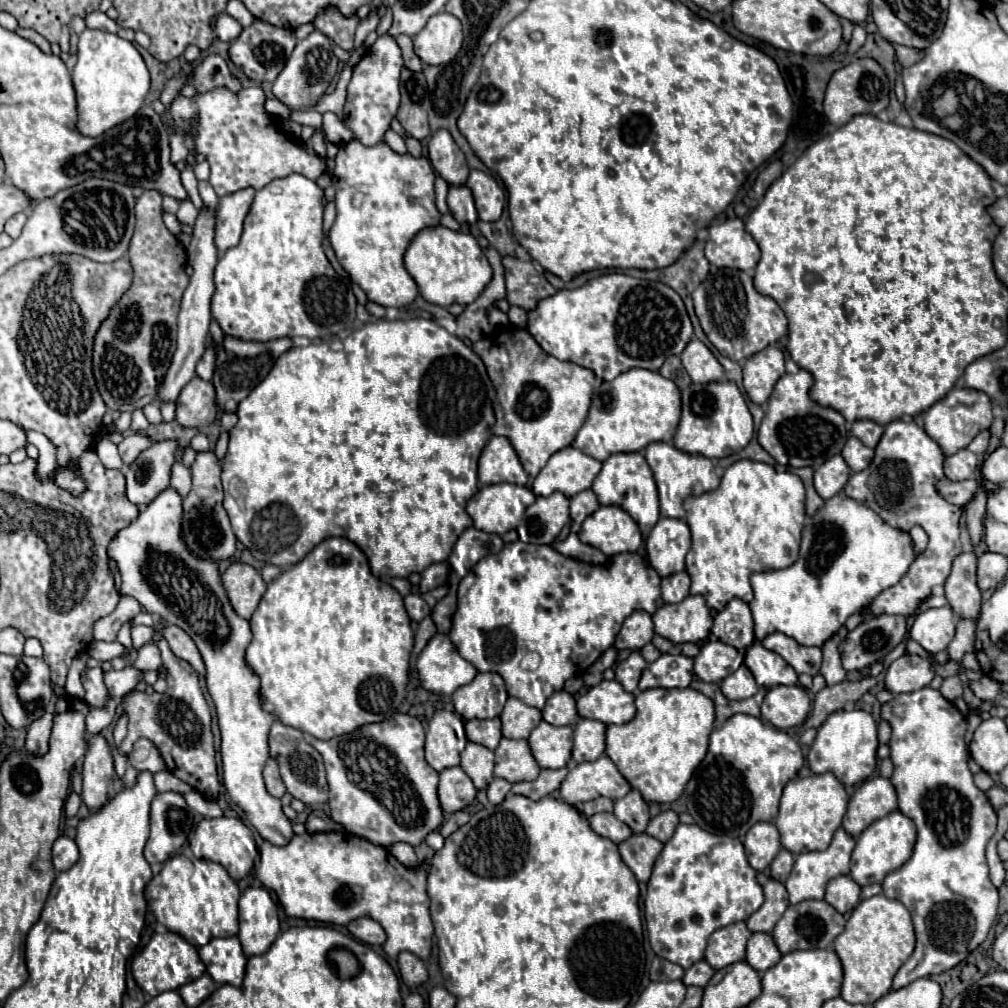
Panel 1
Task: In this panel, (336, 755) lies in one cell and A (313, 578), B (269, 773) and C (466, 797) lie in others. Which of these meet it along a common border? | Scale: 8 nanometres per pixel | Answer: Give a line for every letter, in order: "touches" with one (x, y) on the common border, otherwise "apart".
A: touches (351, 731)
B: apart
C: touches (438, 796)

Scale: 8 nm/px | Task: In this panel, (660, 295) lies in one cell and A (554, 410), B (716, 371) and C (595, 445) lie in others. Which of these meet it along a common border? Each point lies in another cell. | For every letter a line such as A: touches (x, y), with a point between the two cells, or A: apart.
A: touches (557, 357)
B: touches (686, 346)
C: touches (628, 370)

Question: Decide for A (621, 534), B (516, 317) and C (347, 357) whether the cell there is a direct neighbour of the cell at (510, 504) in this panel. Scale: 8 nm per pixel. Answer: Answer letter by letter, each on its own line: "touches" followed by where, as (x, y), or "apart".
A: apart
B: apart
C: touches (466, 510)

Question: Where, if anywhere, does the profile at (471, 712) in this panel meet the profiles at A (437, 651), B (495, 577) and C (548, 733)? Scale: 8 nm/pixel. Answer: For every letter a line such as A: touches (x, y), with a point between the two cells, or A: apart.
A: touches (464, 684)
B: touches (500, 675)
C: apart

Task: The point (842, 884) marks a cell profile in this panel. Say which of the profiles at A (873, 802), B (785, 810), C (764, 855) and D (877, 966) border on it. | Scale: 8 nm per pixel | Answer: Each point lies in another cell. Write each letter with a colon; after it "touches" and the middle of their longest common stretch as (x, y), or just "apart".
A: apart
B: apart
C: apart
D: touches (854, 908)

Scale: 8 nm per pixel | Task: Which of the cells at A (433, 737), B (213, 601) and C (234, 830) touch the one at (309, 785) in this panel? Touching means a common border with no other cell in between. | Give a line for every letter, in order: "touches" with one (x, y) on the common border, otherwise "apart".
A: apart
B: touches (268, 737)
C: apart

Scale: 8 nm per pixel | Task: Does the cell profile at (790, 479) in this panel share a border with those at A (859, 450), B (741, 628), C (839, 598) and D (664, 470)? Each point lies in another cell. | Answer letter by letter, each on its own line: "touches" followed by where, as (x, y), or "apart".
A: apart
B: touches (733, 599)
C: touches (776, 568)
D: touches (698, 495)

